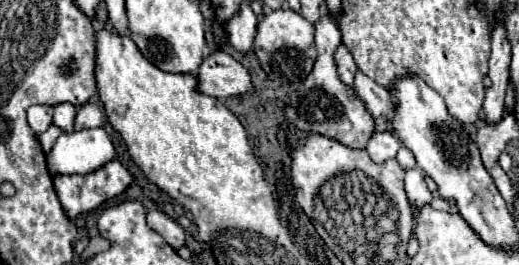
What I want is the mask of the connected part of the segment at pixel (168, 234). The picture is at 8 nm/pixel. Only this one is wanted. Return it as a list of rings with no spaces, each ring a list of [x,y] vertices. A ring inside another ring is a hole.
[[[151,210],[147,213],[146,221],[147,225],[159,233],[173,249],[179,249],[185,243],[183,227],[177,221],[173,221],[169,215],[165,215],[161,211]]]

